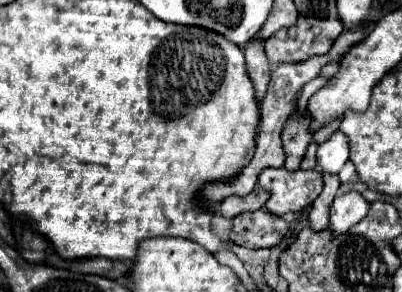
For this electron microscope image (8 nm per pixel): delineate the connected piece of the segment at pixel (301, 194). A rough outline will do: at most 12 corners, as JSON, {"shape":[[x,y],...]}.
{"shape":[[270,167],[258,185],[268,213],[304,211],[322,191],[316,169]]}

